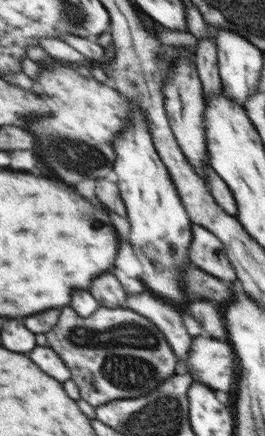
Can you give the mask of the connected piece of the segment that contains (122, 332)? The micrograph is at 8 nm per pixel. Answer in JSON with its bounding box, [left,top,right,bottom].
[45,307,180,407]

